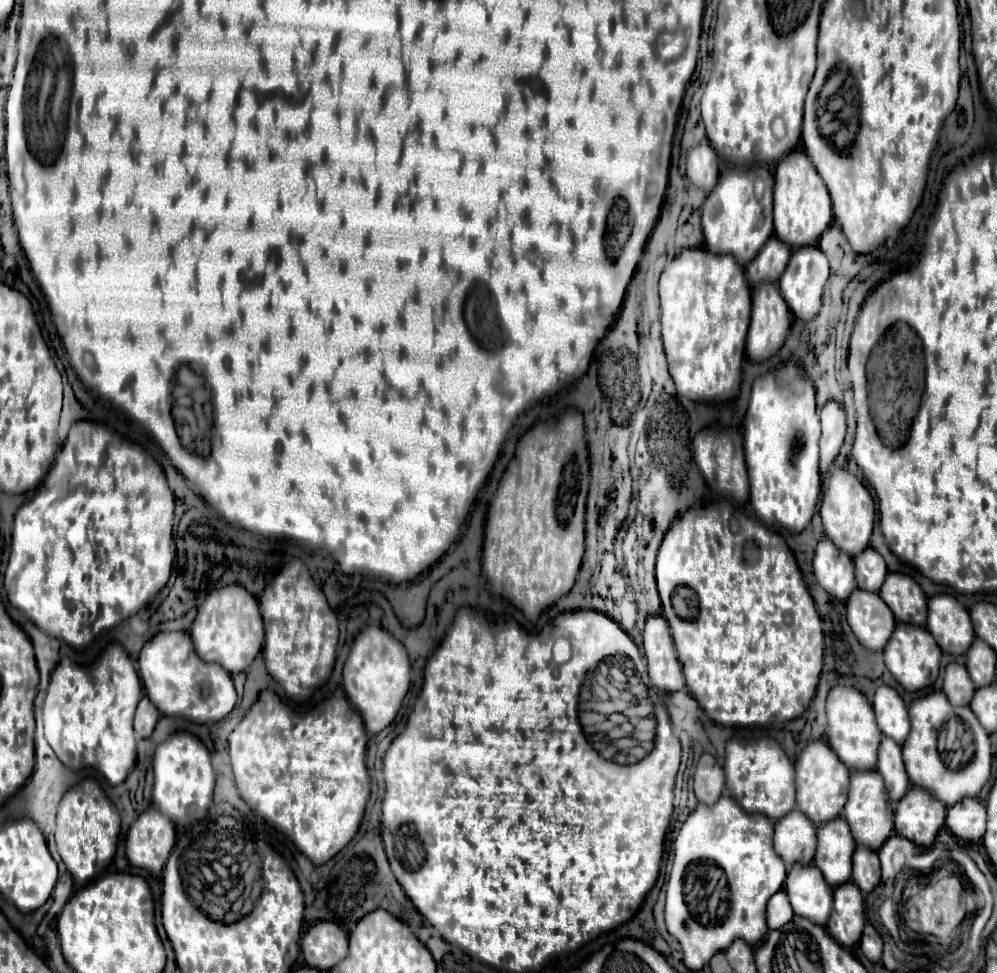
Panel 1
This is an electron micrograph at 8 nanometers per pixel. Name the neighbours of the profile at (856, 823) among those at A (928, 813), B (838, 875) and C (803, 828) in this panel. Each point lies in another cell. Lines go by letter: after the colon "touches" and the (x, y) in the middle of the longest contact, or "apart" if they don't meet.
A: touches (893, 819)
B: touches (849, 828)
C: apart

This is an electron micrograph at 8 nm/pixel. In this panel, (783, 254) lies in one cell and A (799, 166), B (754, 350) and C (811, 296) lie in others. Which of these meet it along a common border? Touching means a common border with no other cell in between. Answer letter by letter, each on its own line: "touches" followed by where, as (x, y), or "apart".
A: touches (783, 240)
B: touches (763, 281)
C: touches (787, 265)

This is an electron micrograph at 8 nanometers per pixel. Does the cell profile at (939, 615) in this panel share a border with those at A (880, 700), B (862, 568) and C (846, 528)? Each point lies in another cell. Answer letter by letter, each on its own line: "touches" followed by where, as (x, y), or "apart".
A: apart
B: apart
C: apart

